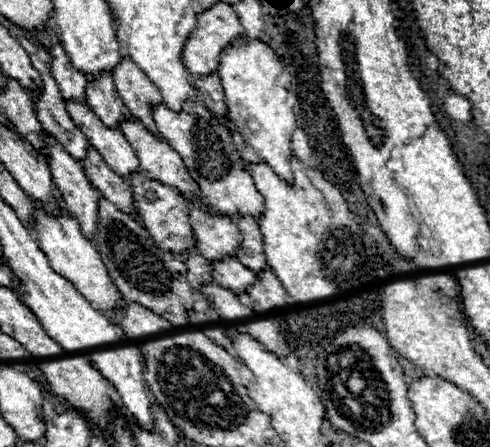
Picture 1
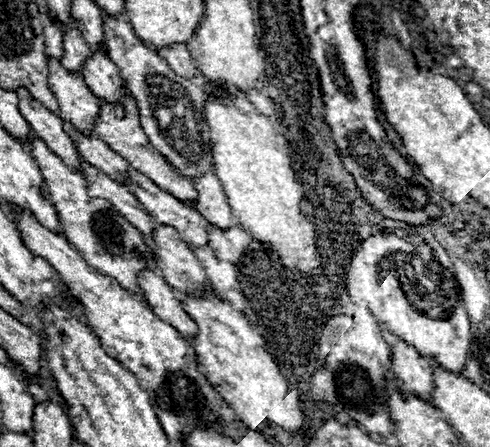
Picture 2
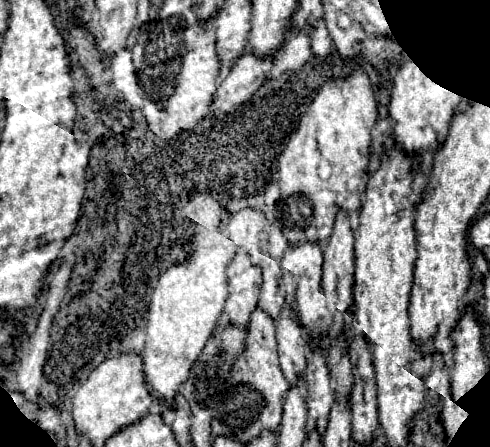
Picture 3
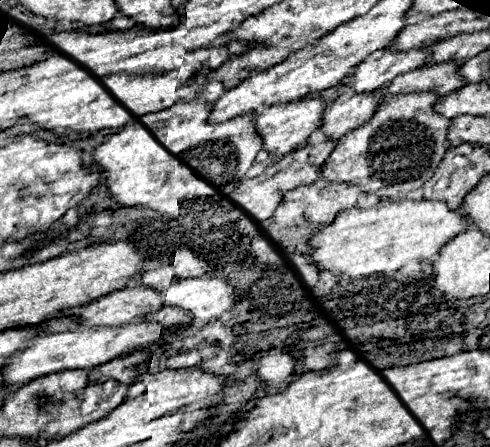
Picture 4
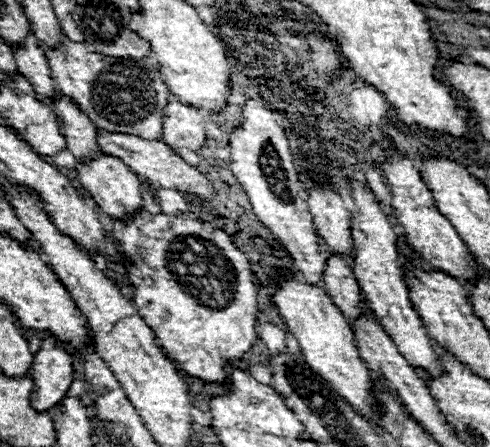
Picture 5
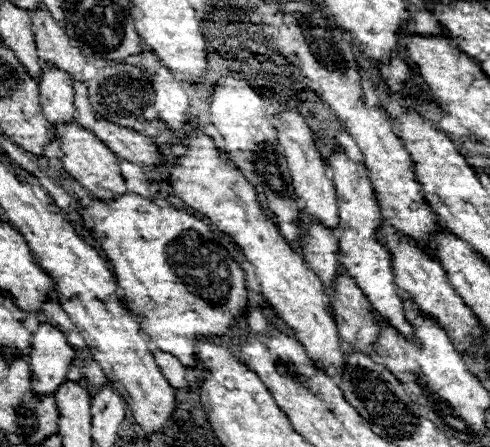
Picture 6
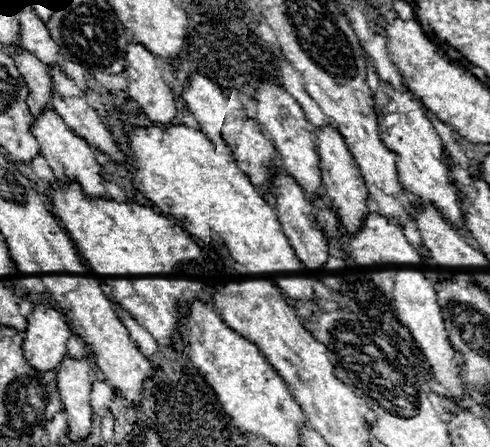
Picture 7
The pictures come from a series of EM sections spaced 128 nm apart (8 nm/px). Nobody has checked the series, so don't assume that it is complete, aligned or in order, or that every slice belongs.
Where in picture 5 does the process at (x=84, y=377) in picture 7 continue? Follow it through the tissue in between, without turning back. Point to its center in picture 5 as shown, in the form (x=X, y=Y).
(x=73, y=427)

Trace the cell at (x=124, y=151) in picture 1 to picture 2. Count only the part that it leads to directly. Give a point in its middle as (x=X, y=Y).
(x=78, y=105)

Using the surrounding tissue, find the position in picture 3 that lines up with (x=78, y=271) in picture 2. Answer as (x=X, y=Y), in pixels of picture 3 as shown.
(x=374, y=308)

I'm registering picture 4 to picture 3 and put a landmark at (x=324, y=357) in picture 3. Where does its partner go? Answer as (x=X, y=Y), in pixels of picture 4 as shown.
(x=313, y=104)

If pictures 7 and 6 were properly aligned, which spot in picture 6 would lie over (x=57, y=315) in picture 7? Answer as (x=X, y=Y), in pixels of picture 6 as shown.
(x=58, y=320)

